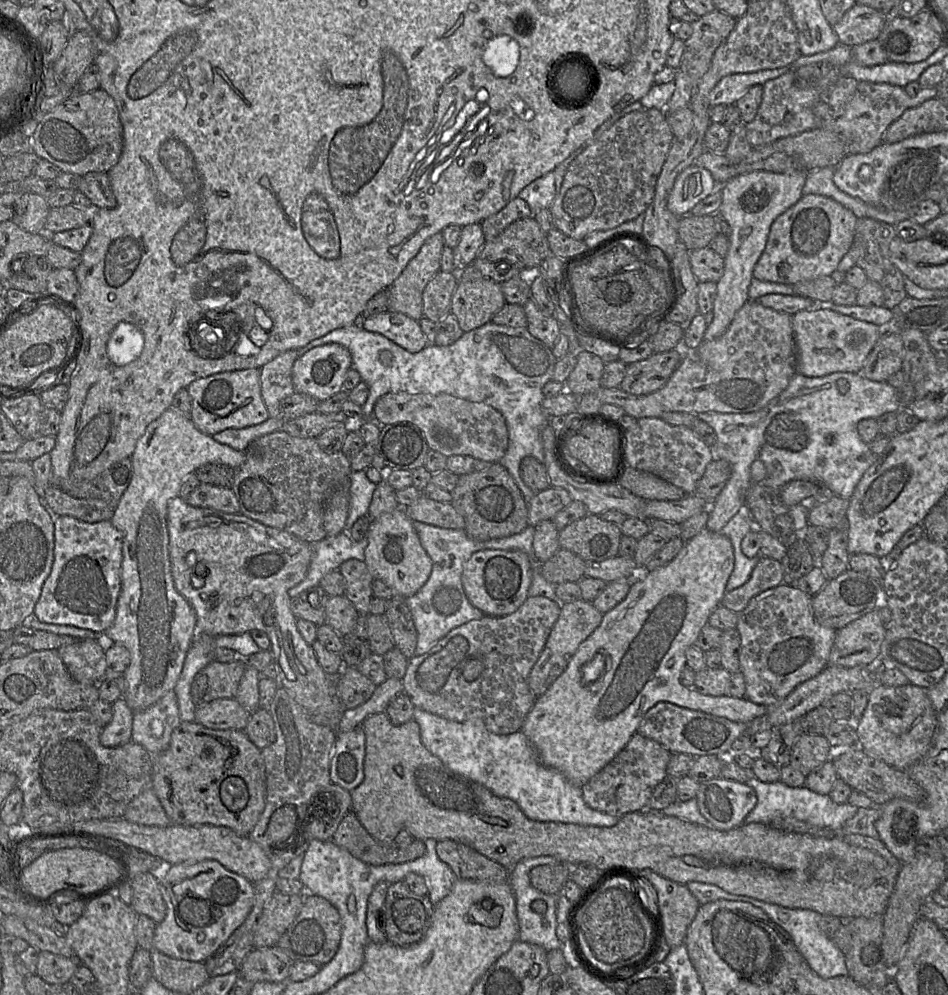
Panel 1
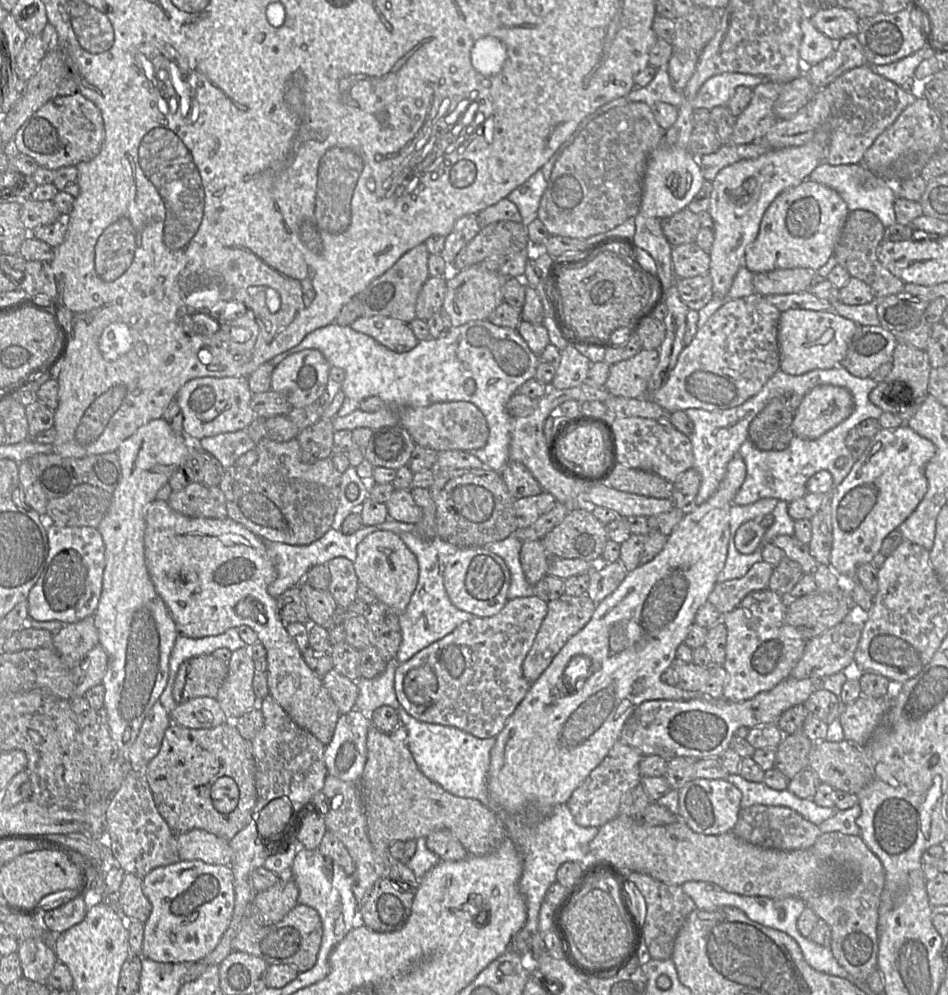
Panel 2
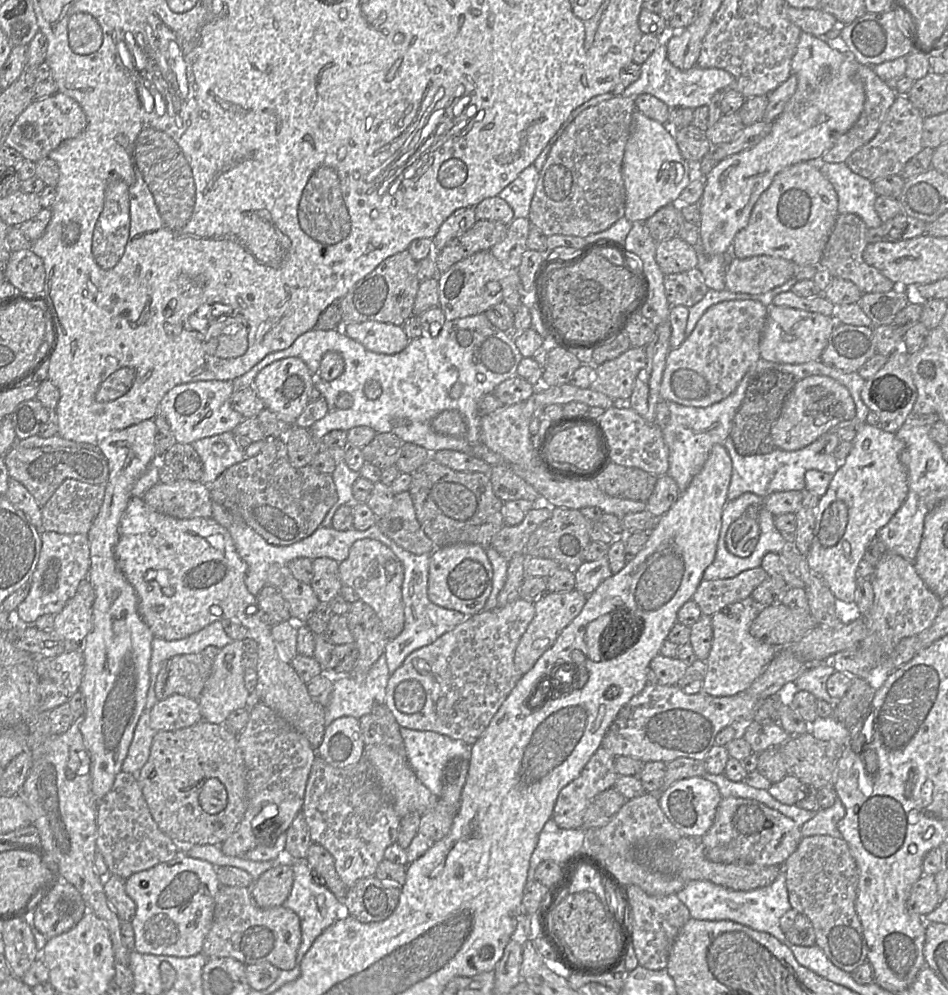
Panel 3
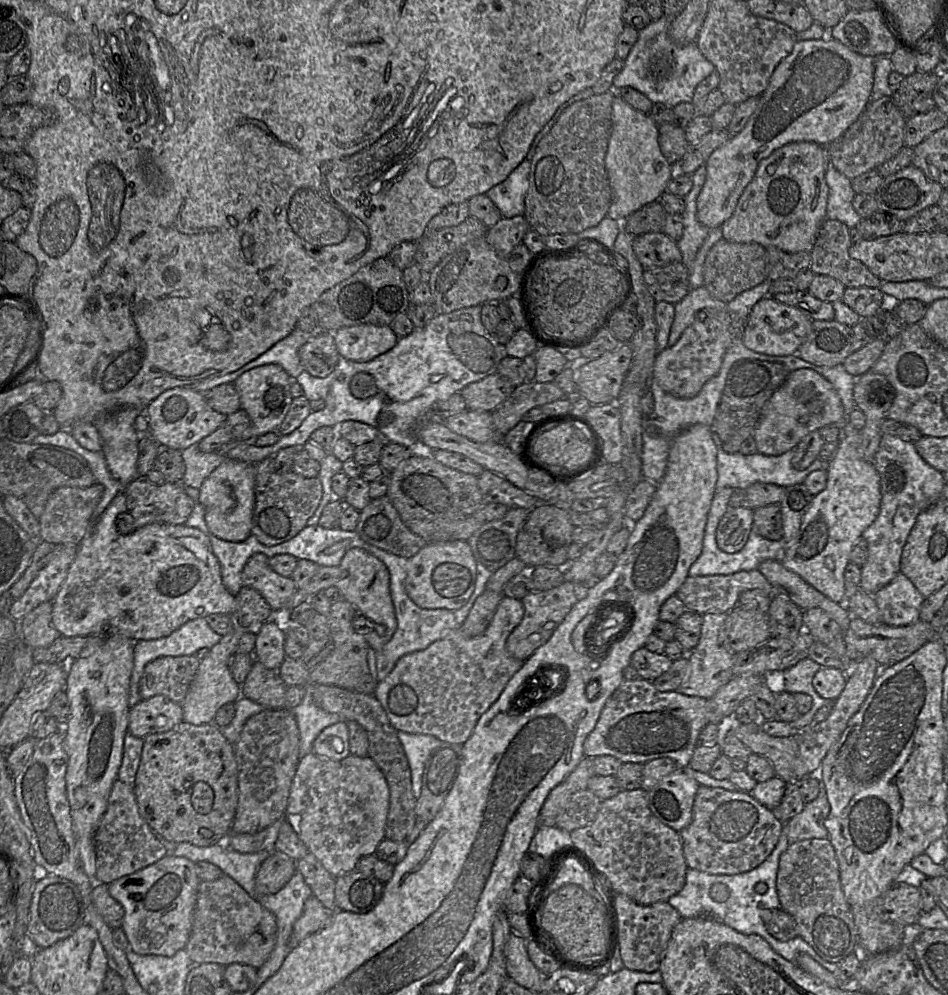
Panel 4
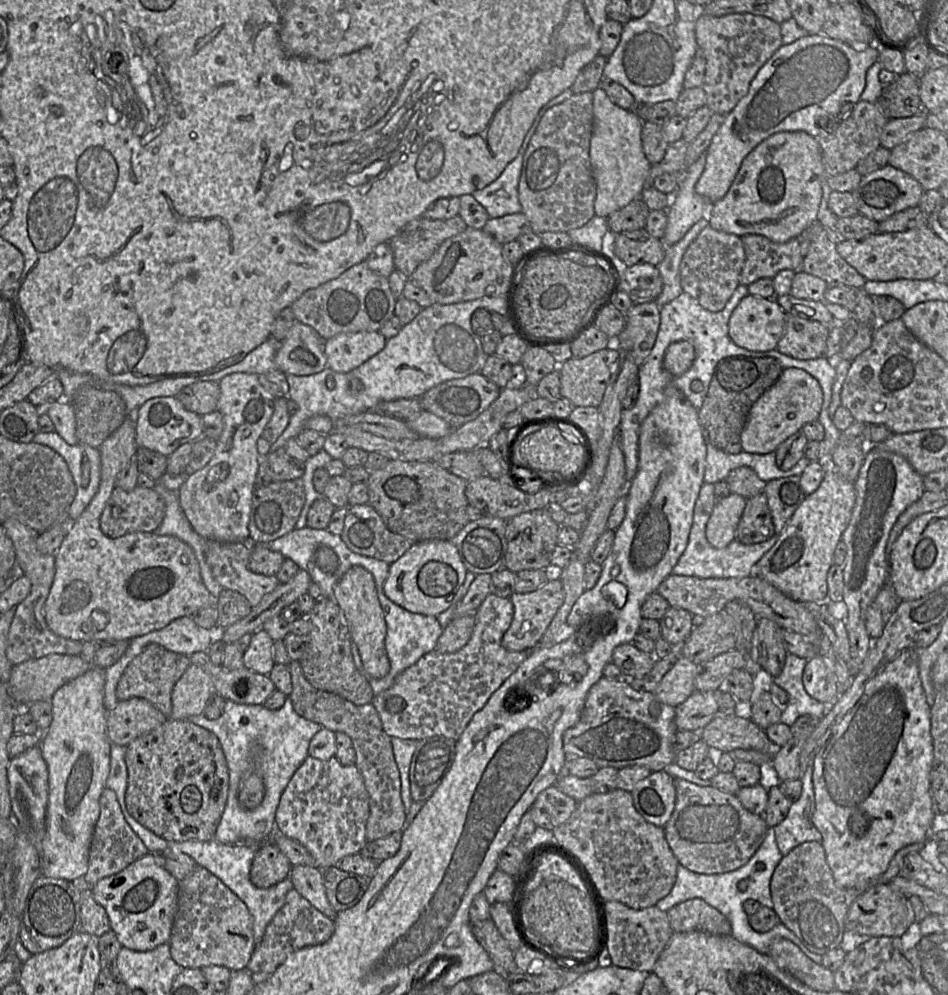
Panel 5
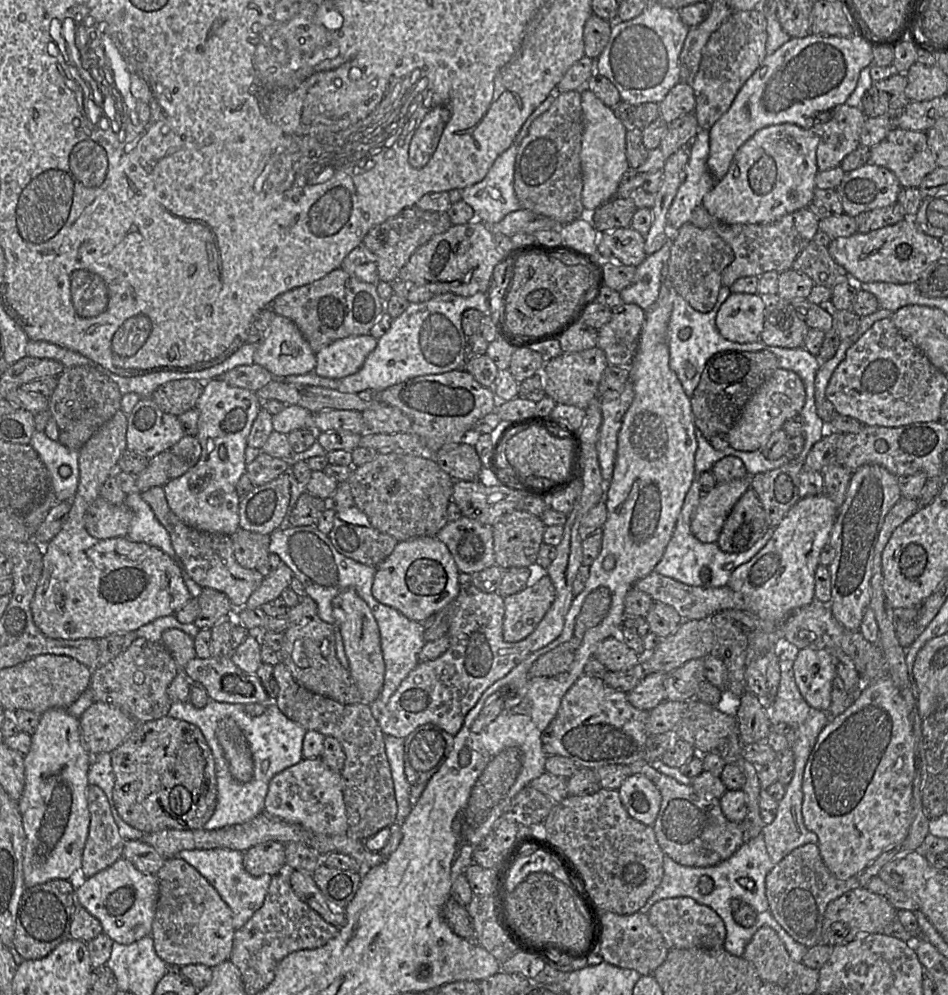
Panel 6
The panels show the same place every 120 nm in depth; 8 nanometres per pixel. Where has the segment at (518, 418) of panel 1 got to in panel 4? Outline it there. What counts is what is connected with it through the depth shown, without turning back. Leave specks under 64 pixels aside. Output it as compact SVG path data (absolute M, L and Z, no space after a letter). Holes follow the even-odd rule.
M482 306L437 313L423 328L415 328L406 337L399 338L390 351L369 362L354 362L340 356L334 371L325 378L305 372L298 354L301 346L317 333L294 329L290 335L237 371L179 387L204 392L221 384L231 384L240 375L256 367L276 364L296 378L309 401L323 400L325 407L312 412L293 432L280 437L274 443L274 454L286 447L303 446L318 428L338 426L345 421L368 424L392 443L409 448L418 442L415 428L427 421L427 413L435 402L447 400L467 385L496 374L499 363L507 356L505 345L500 344L482 324Z

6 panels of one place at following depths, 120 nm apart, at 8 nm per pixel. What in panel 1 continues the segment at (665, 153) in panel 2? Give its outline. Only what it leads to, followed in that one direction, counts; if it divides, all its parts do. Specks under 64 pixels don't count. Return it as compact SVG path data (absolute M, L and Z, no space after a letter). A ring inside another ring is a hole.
M692 164L676 178L667 198L667 208L677 217L685 216L717 186L721 188L707 169Z

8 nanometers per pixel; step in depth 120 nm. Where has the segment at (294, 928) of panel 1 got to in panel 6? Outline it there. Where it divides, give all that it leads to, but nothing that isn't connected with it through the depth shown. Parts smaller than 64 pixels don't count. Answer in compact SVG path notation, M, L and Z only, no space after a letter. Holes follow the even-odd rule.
M180 858L167 859L155 876L159 893L151 937L157 955L175 969L191 964L214 967L229 960L236 931L232 911L208 880Z

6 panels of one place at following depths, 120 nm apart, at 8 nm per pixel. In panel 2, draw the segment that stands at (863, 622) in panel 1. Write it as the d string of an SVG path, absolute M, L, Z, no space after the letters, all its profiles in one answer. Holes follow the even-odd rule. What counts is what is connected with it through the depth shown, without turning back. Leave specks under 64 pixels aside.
M841 622L807 640L803 655L790 677L819 680L842 672L854 662L862 628L863 625Z

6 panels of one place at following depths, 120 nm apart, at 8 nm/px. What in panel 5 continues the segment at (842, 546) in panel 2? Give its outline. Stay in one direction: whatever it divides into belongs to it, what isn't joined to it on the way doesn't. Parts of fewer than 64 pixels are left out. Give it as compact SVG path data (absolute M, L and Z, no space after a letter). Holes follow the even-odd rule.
M825 463L826 472L820 486L795 510L783 530L778 535L774 546L767 551L754 567L754 574L759 576L784 595L798 602L816 602L828 597L827 573L833 563L833 556L841 536L849 524L856 501L854 483L839 475L832 463Z

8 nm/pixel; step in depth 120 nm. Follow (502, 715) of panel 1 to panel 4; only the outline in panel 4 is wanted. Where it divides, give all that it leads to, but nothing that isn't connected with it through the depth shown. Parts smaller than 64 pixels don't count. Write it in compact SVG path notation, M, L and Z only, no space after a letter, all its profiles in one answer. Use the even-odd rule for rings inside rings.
M503 597L489 625L481 635L466 638L456 628L426 649L401 657L390 674L377 683L373 693L393 728L396 731L411 734L431 735L443 742L464 744L471 736L481 715L498 699L509 680L525 662L511 656L506 650L507 638L520 624L523 616L524 607L520 600Z

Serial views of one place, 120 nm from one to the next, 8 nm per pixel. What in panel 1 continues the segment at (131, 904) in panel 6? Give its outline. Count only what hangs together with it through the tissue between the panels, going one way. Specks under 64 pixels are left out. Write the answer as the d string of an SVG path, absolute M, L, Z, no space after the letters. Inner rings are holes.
M215 860L169 865L161 874L159 883L167 912L164 920L156 926L153 948L171 958L204 963L229 939L252 909L253 883Z

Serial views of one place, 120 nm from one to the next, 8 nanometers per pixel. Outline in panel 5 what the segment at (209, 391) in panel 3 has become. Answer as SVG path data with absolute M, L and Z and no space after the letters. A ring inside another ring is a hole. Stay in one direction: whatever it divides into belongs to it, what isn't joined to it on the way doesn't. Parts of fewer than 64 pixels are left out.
M174 396L149 399L138 409L135 439L139 447L168 456L181 445L202 436L204 436L202 417L186 410Z

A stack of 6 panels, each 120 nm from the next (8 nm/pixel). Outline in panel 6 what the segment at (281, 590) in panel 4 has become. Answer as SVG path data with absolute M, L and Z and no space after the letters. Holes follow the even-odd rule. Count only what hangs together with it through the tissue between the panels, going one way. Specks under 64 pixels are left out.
M153 486L141 491L141 497L167 530L175 557L184 575L201 587L213 588L225 593L235 609L244 607L251 594L261 585L264 576L256 569L244 568L238 564L230 536L200 531L185 524L169 507L163 486Z

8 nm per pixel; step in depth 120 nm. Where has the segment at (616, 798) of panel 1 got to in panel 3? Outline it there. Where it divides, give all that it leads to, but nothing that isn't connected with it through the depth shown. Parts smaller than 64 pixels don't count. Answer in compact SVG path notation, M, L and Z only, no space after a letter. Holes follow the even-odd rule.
M600 747L580 775L559 793L552 819L562 829L582 828L584 813L591 800L612 788L619 775L614 768L614 755Z

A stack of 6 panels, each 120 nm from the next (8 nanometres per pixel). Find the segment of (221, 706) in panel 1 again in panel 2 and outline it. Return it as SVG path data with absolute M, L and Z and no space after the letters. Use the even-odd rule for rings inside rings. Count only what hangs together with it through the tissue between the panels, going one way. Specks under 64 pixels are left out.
M207 697L178 704L169 716L172 724L192 729L210 729L229 722L218 701Z

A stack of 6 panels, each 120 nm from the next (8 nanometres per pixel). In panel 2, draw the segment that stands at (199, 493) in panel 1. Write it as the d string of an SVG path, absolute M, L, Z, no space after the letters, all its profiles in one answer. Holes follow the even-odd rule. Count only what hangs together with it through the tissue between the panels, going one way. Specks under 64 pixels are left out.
M189 483L184 489L171 492L166 502L174 511L190 517L227 517L225 496L218 486Z

